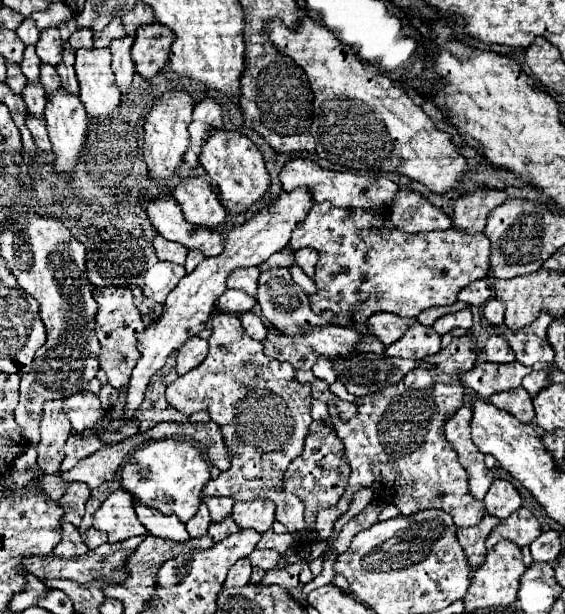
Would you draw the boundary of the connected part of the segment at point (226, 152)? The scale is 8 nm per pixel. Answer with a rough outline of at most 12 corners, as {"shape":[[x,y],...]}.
{"shape":[[213,130],[199,164],[227,212],[245,212],[269,190],[257,146]]}

